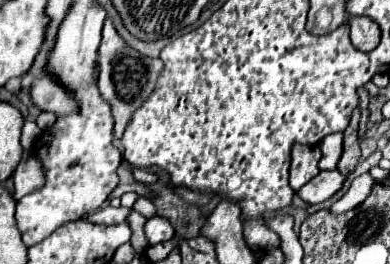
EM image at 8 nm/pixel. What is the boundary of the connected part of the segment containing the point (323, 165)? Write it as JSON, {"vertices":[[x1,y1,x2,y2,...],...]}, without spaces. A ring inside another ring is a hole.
{"vertices":[[334,133,321,140,321,160,319,160,320,170,333,170,337,168,343,150,343,134]]}

